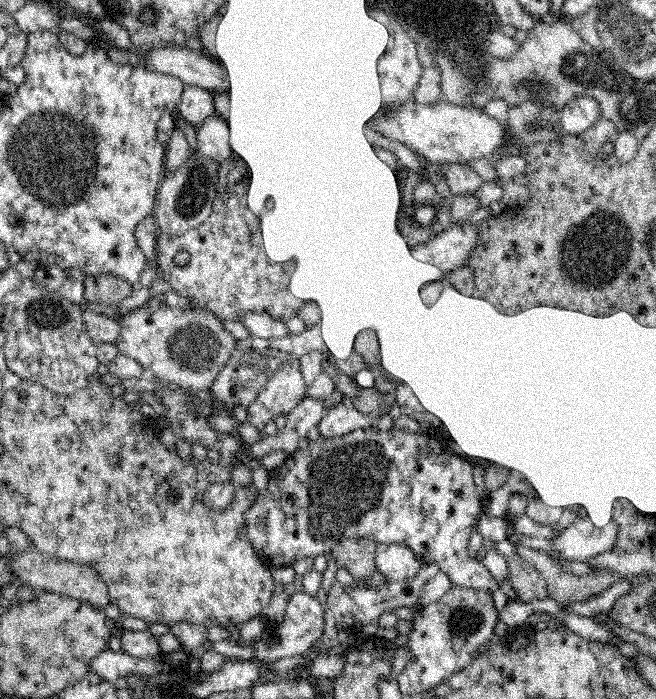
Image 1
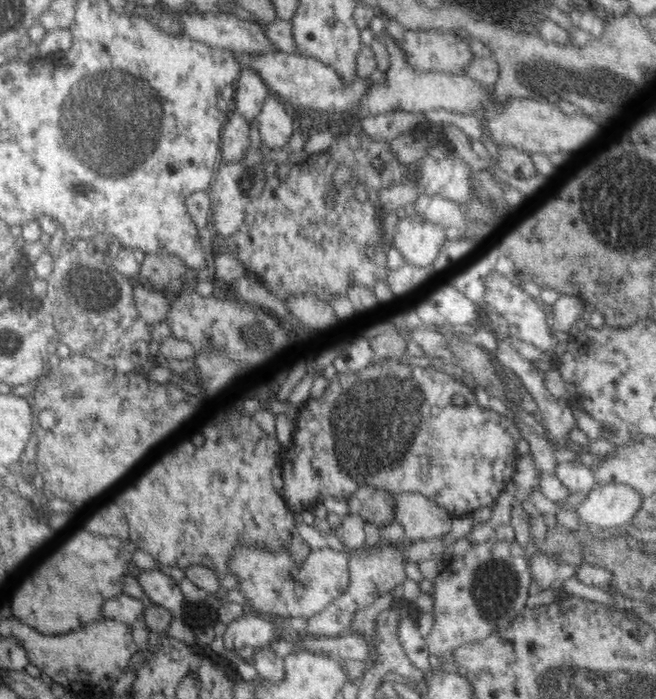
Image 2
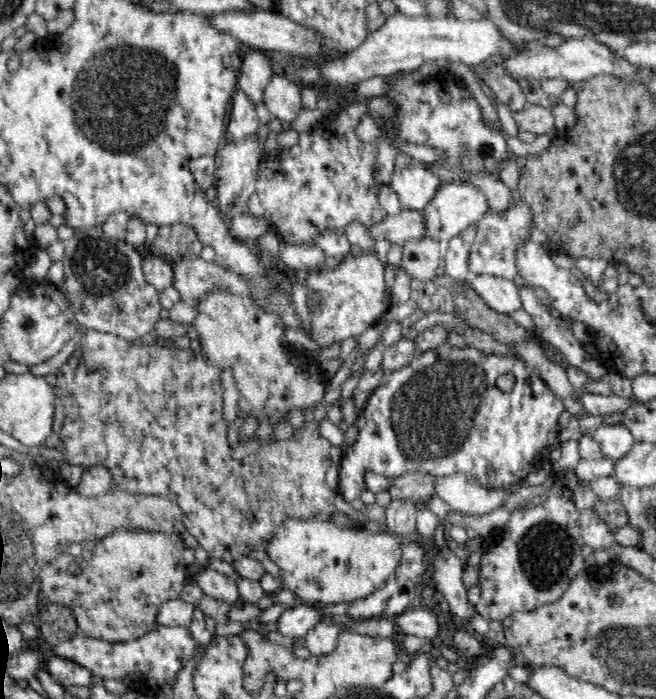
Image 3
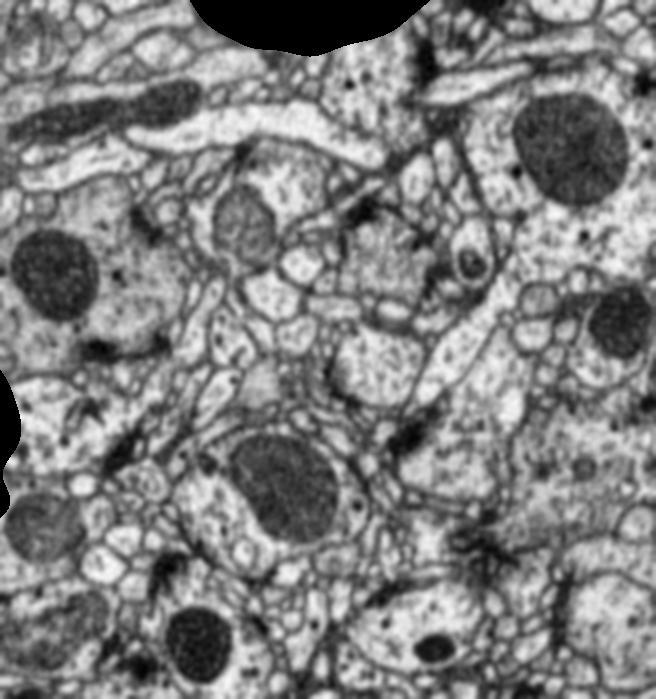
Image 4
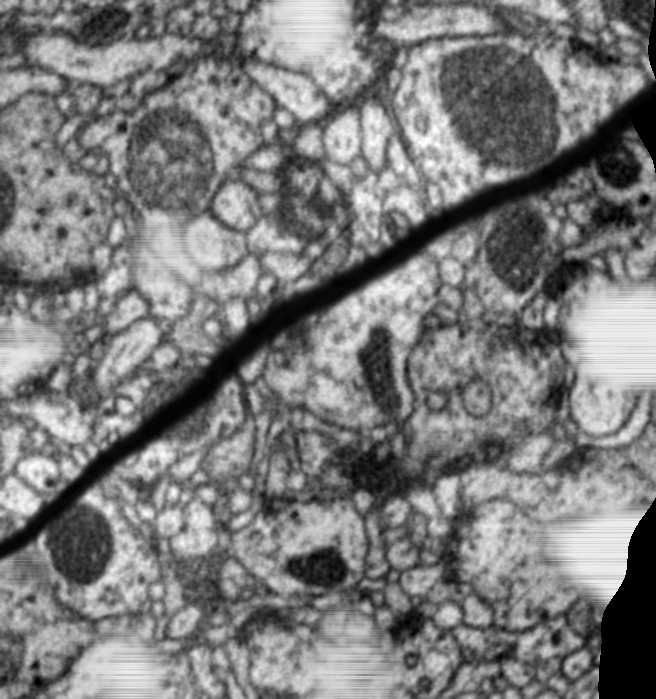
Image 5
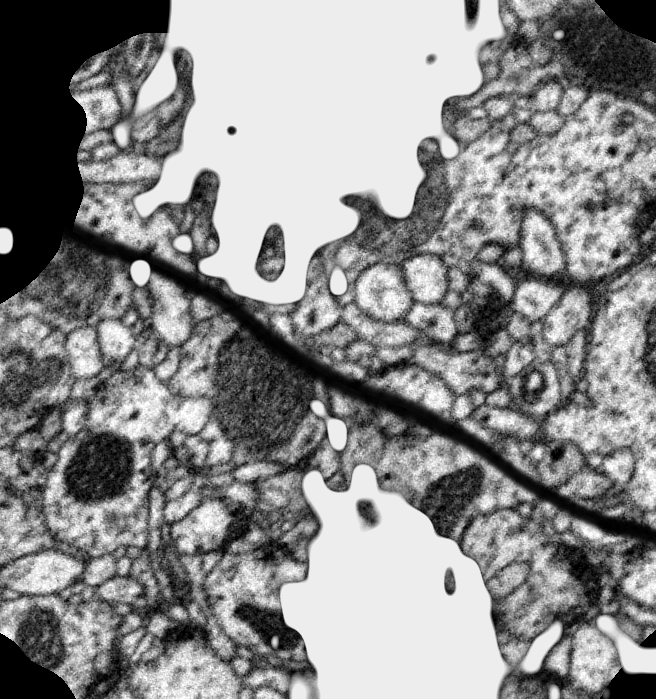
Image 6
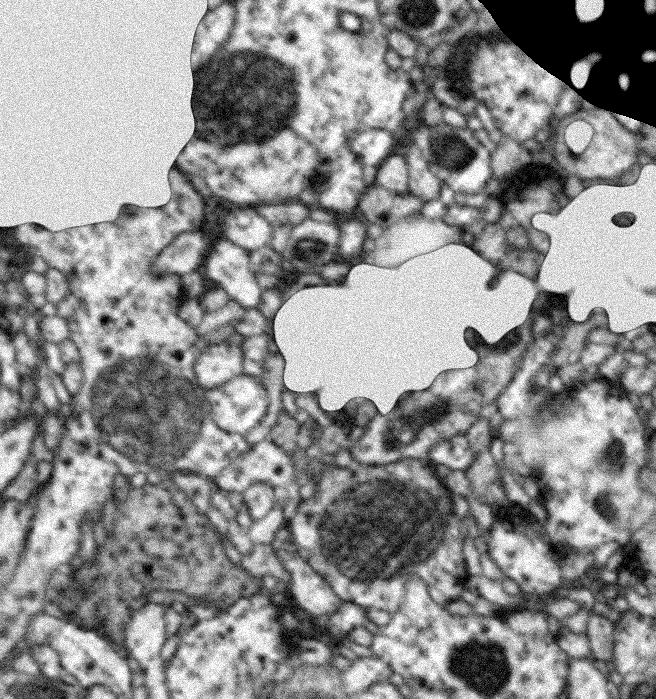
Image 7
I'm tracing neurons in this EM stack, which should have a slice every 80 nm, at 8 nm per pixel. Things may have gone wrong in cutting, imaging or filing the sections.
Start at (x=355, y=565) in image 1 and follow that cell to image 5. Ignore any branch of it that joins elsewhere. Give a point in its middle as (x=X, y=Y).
(x=228, y=459)

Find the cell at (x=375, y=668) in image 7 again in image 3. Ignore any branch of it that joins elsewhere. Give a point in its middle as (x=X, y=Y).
(x=615, y=441)

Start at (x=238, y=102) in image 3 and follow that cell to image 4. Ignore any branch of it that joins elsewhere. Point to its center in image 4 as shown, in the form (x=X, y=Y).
(x=462, y=195)

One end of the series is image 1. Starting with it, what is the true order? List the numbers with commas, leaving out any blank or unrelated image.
1, 2, 3, 4, 5, 6, 7

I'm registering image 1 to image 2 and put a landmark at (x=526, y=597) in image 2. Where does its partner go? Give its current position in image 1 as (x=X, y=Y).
(x=495, y=634)

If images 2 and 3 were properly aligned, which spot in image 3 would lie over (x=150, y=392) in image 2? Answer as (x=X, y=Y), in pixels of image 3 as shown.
(x=167, y=356)

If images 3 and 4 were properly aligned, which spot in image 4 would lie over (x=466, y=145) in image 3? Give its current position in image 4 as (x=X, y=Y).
(x=240, y=229)

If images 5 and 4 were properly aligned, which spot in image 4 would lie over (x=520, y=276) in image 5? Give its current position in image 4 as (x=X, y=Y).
(x=627, y=354)

